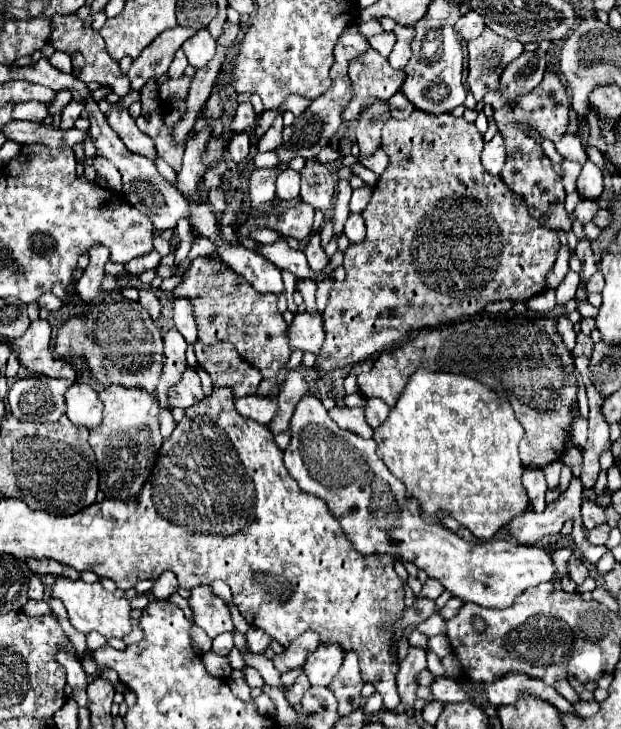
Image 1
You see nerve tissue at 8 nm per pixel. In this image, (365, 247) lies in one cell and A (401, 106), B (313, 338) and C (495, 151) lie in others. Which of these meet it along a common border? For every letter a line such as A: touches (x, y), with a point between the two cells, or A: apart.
A: touches (402, 119)
B: touches (324, 332)
C: touches (483, 164)

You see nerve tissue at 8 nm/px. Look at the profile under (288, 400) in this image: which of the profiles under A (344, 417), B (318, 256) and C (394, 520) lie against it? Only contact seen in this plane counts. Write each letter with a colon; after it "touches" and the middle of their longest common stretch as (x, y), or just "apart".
A: apart
B: apart
C: touches (295, 407)

